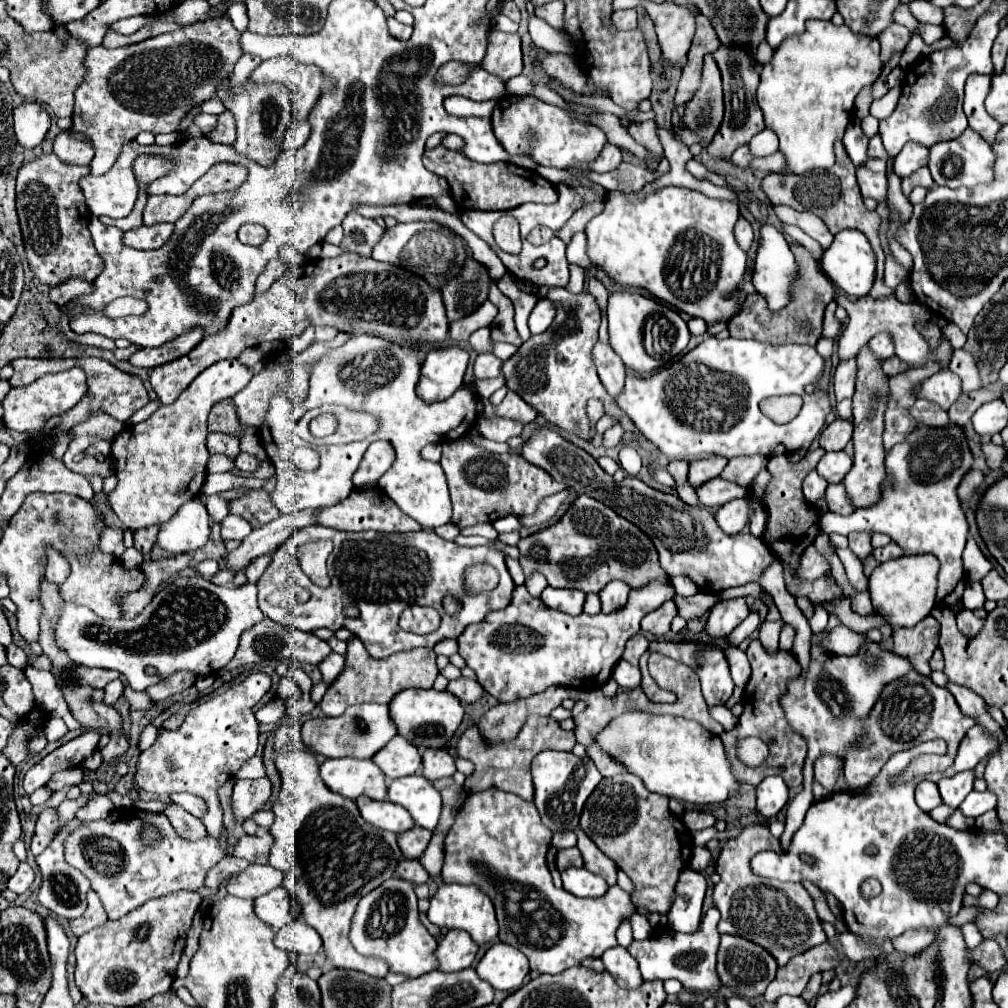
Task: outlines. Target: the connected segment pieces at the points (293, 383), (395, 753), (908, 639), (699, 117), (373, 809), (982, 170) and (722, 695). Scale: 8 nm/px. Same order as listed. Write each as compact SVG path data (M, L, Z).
M340 331L332 341L310 345L306 351L298 353L292 363L274 363L274 365L270 365L270 367L266 365L260 373L256 373L256 375L252 377L252 381L250 381L240 393L236 393L236 395L232 397L232 401L234 401L234 405L236 405L238 419L244 421L244 423L248 423L248 425L252 425L252 427L260 427L262 421L264 421L266 409L268 409L268 399L272 399L278 391L284 391L290 401L296 401L296 399L302 401L302 399L306 397L306 393L308 393L308 379L310 379L312 367L318 363L318 359L320 359L322 355L326 355L328 349L336 349L336 347L344 345L350 337L352 337L350 333L342 333L342 331Z
M400 735L386 743L386 747L372 757L372 761L378 763L378 767L386 773L388 779L414 775L422 769L422 755L418 747L414 747Z
M932 615L922 619L912 629L894 629L892 653L908 659L914 671L918 671L920 675L930 677L932 671L928 667L928 659L932 657L932 651L938 647L938 633L940 625Z
M712 55L704 57L702 69L702 87L694 93L694 97L686 103L684 123L688 129L702 137L702 147L706 147L712 137L716 135L724 115L724 101L722 101L722 79L720 69Z
M358 797L356 805L366 821L374 827L394 833L404 833L414 827L414 819L402 805L394 805L390 801L374 801L370 797Z
M968 127L960 137L930 147L928 167L936 185L946 185L952 189L958 187L974 189L978 185L988 185L994 179L994 161L996 153L992 151L992 147L982 137L978 137L974 129Z
M654 639L650 641L648 651L660 651L662 655L672 657L678 663L684 663L696 671L702 683L702 695L708 705L724 705L734 691L734 681L730 677L730 665L724 655L724 649L712 643L702 643L702 641L664 641L664 639Z

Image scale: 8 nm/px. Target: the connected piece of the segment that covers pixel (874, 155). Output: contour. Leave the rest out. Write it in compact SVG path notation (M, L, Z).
M874 135L872 139L870 139L870 145L868 145L868 157L870 159L888 159L888 153L886 153L886 149L884 149L884 145L882 145L882 139L878 137L878 135Z

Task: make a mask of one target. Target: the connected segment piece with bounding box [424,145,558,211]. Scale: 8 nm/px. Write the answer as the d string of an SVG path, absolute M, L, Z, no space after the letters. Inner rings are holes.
M436 147L432 151L424 153L424 165L428 171L442 175L448 181L450 195L458 207L458 211L476 209L476 211L508 211L522 203L534 201L534 203L556 203L558 191L556 185L548 179L540 177L536 171L512 165L512 163L476 163L458 151L448 151L444 147Z

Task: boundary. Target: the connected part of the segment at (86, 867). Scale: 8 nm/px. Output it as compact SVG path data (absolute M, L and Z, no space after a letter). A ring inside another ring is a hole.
M136 807L114 809L106 819L86 821L82 829L76 829L66 839L64 855L70 865L90 879L108 919L120 919L144 905L148 899L172 891L200 889L208 871L224 857L218 839L212 835L198 841L182 839L164 813L148 813ZM148 823L158 829L158 839L154 839L152 845L146 845L142 839L142 831Z

